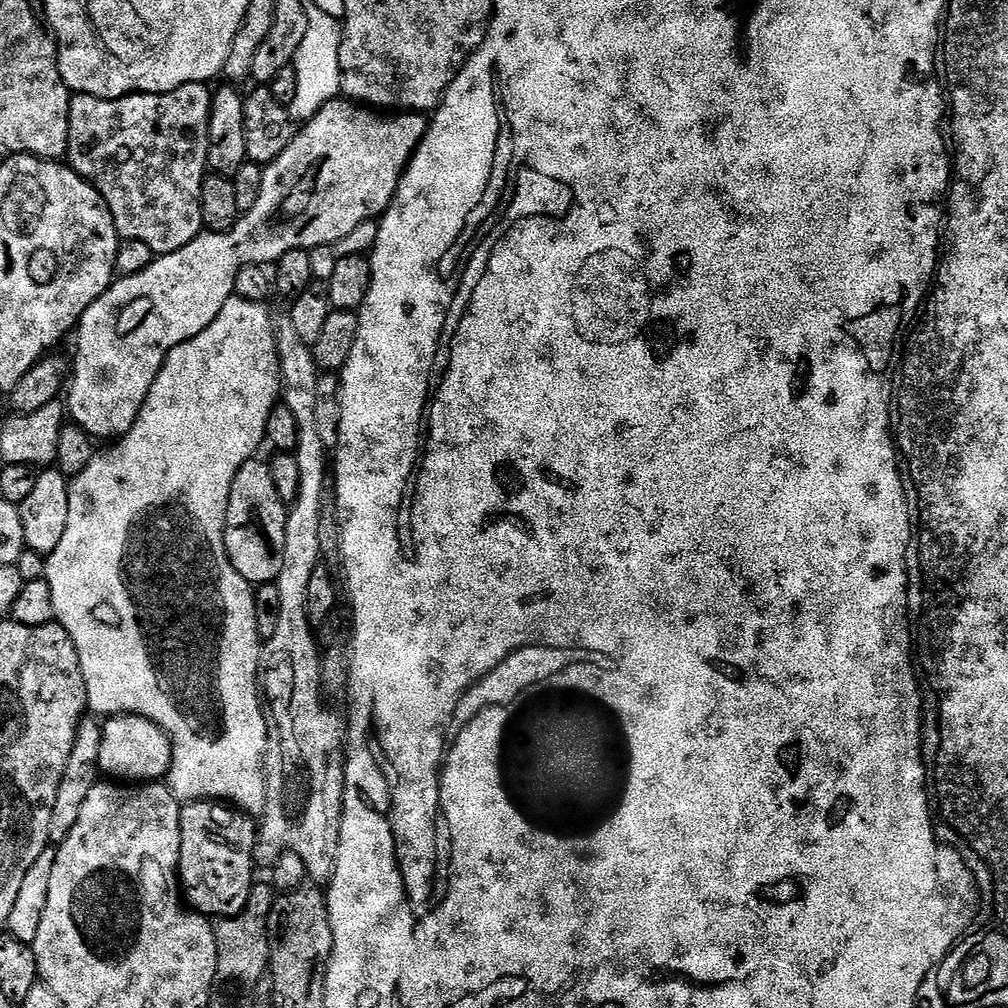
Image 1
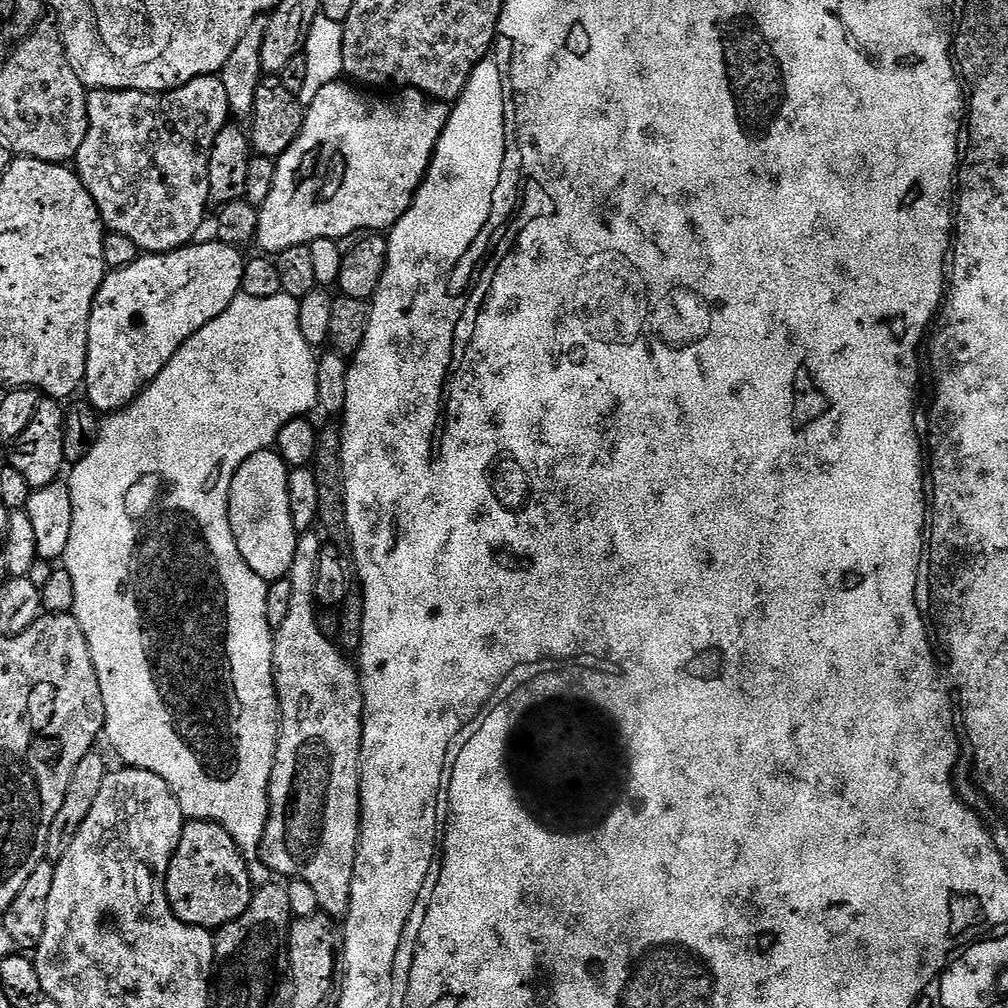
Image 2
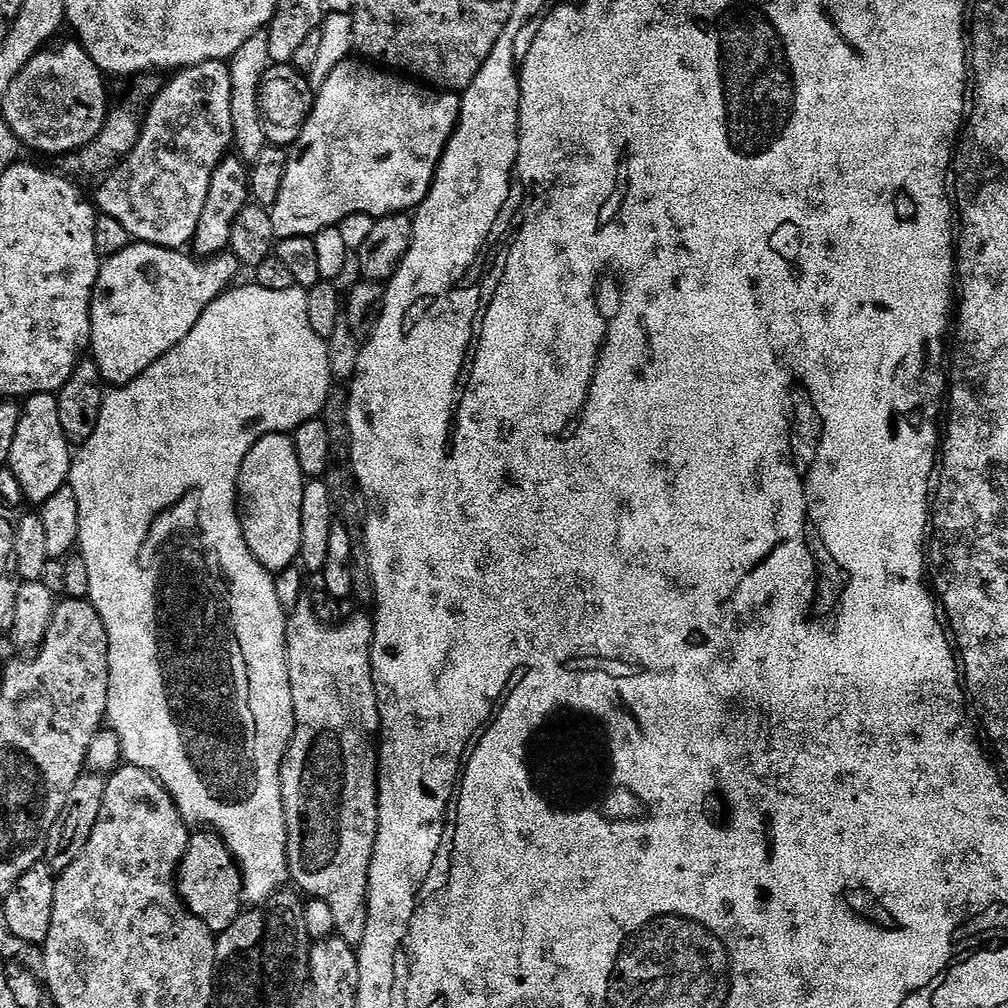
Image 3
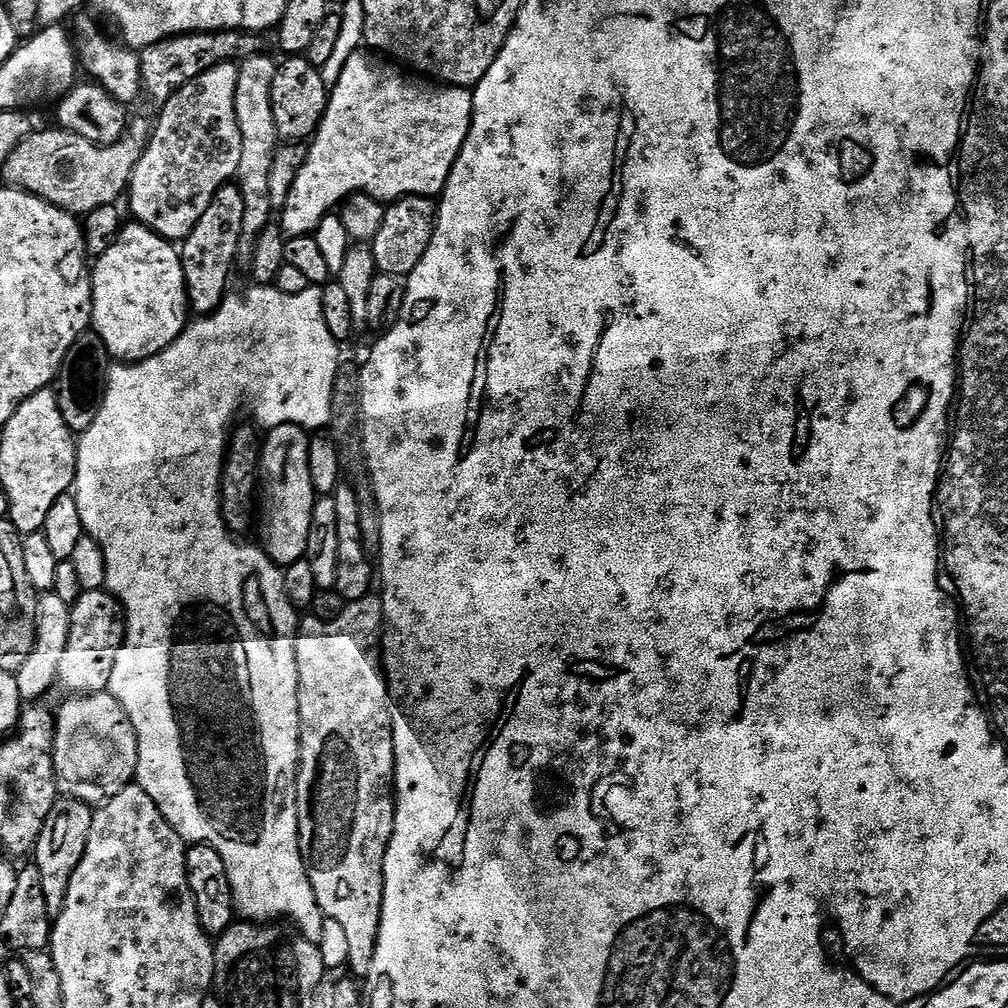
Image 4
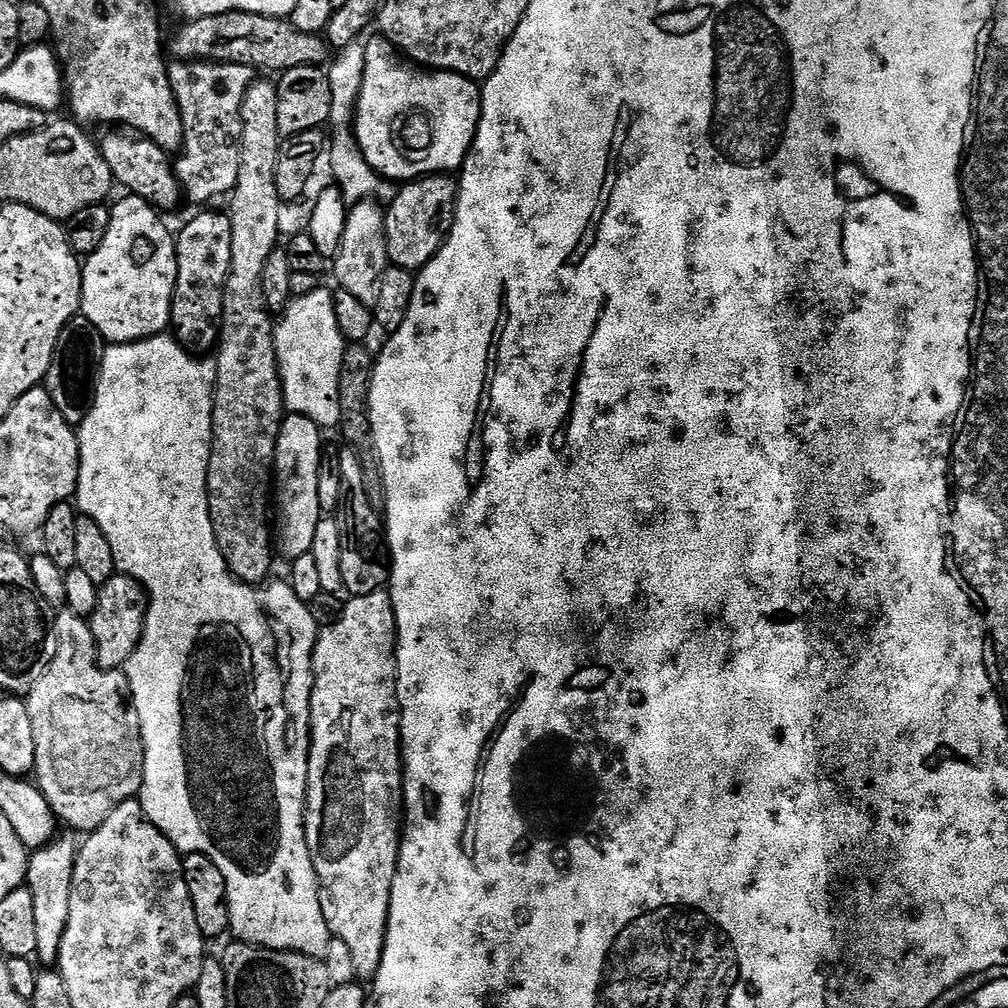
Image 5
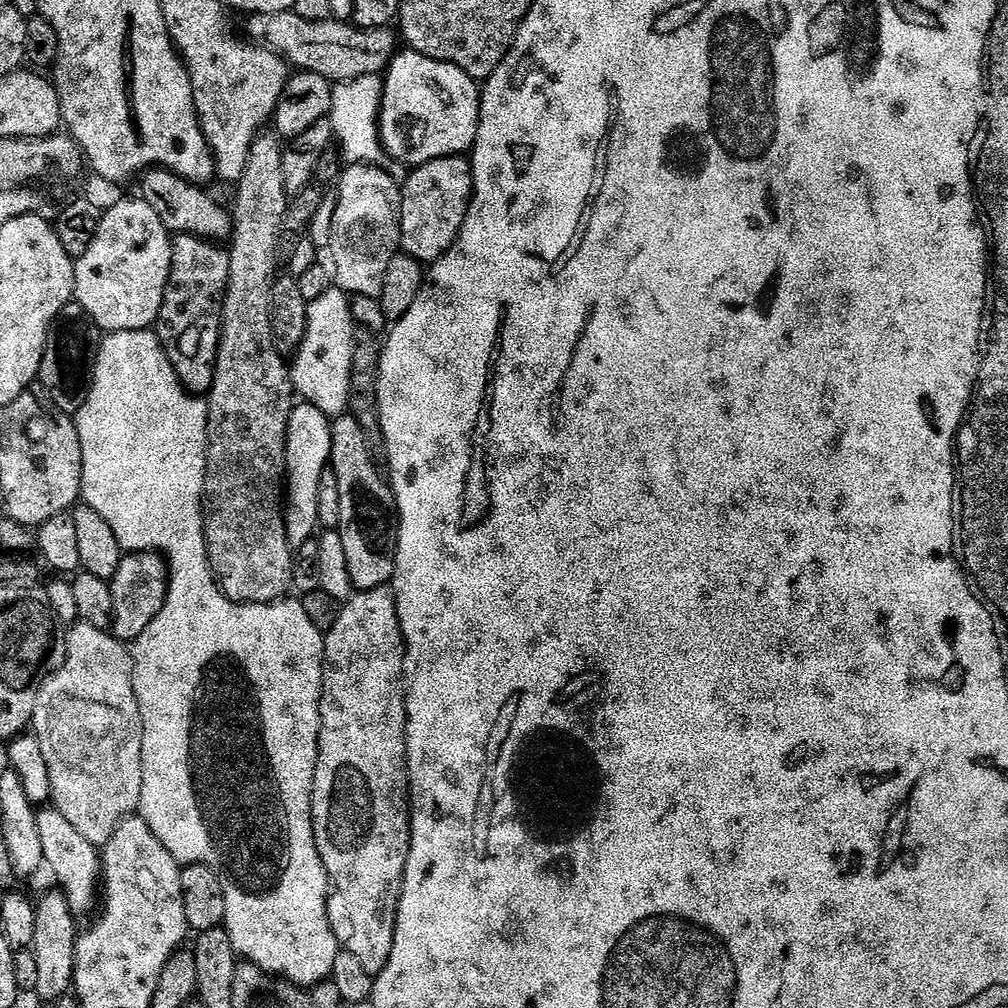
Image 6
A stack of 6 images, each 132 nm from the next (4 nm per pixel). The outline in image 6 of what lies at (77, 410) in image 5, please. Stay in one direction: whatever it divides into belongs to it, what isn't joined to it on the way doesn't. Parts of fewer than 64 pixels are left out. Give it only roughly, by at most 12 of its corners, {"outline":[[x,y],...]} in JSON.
{"outline":[[80,304],[54,318],[38,384],[75,417],[90,398],[100,327]]}

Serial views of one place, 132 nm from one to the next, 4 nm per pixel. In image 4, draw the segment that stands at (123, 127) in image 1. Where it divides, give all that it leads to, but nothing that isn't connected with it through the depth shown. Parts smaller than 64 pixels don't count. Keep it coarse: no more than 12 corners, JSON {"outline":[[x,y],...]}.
{"outline":[[239,67],[159,109],[131,219],[182,242],[239,173]]}

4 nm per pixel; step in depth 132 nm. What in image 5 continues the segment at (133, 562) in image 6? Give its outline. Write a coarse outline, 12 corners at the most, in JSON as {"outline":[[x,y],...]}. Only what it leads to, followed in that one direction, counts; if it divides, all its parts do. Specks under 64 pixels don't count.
{"outline":[[132,576],[100,585],[96,663],[120,670],[144,633],[148,594]]}

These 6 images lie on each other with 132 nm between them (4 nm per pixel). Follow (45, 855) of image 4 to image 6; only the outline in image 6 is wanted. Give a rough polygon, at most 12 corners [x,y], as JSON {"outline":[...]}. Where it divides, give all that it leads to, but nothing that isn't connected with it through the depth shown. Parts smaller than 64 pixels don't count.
{"outline":[[63,892],[35,901],[37,997],[69,995],[77,913]]}

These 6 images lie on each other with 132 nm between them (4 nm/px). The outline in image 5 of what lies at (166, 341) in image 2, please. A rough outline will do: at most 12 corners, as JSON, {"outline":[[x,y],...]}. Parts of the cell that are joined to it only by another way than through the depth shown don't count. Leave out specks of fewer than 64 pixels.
{"outline":[[128,194],[83,261],[80,312],[108,344],[172,323],[176,241]]}

